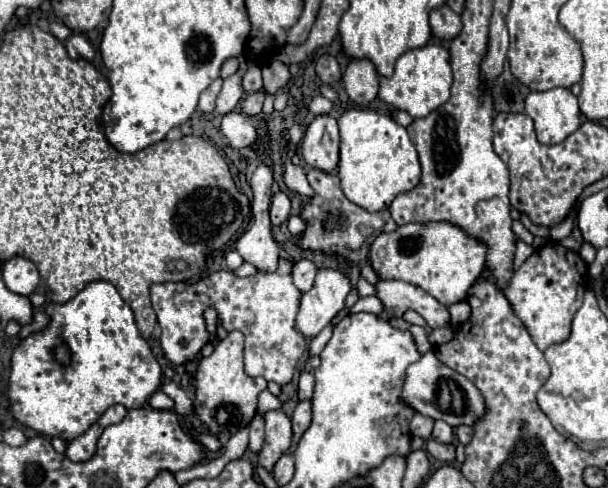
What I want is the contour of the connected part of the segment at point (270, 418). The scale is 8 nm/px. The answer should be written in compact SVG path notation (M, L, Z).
M283 411L265 413L265 445L259 451L259 465L273 471L279 457L291 447L291 421Z

